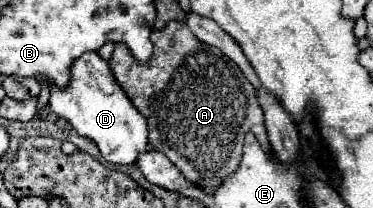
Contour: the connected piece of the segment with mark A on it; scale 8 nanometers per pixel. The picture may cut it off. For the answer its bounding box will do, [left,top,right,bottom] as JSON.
[111,22,269,192]

